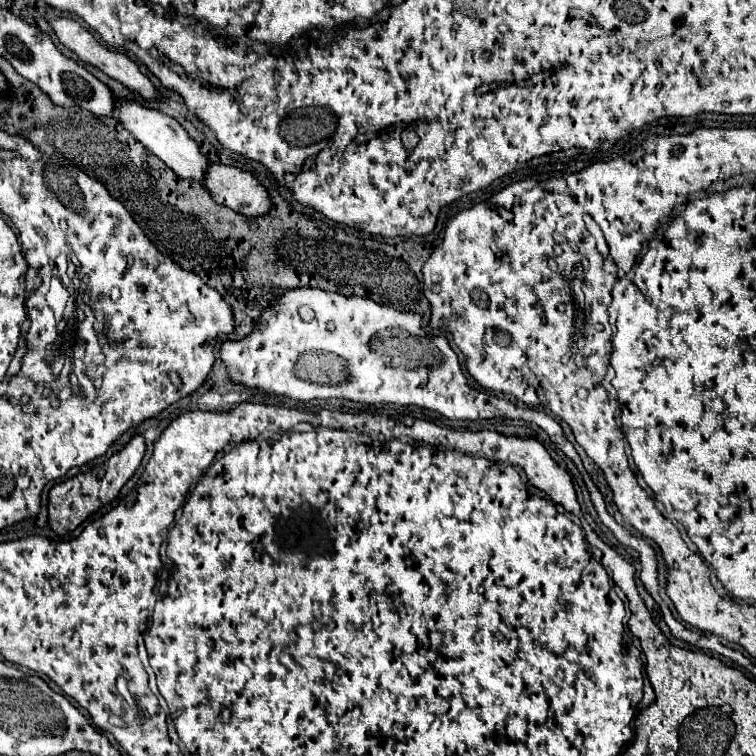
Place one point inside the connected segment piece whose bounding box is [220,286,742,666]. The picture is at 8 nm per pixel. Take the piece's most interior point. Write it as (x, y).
(321, 345)

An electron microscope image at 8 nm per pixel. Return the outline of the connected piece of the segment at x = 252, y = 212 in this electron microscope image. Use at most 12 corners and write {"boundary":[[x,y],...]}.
{"boundary":[[208,164],[200,182],[216,204],[244,216],[270,210],[268,192],[244,170]]}

